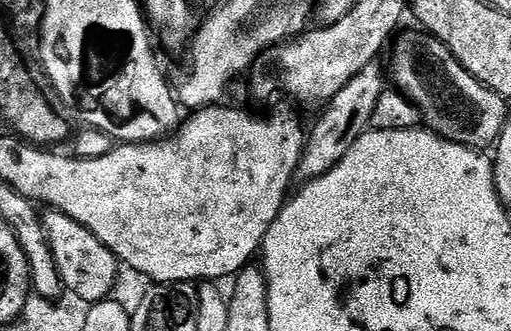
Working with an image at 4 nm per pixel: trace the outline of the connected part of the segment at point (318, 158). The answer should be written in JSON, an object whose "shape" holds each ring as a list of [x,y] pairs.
{"shape":[[[378,62],[369,64],[352,82],[346,84],[344,90],[329,101],[324,110],[326,113],[315,122],[314,129],[312,127],[309,129],[306,148],[302,151],[298,169],[294,171],[295,185],[308,185],[321,178],[325,172],[331,172],[346,157],[348,150],[352,150],[355,142],[371,127],[376,102],[380,102],[380,94],[388,88],[383,65],[382,68],[380,65]]]}

